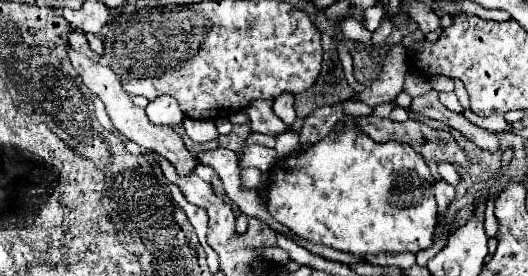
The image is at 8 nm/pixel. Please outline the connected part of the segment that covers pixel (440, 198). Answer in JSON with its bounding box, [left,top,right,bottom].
[435,179,455,213]

